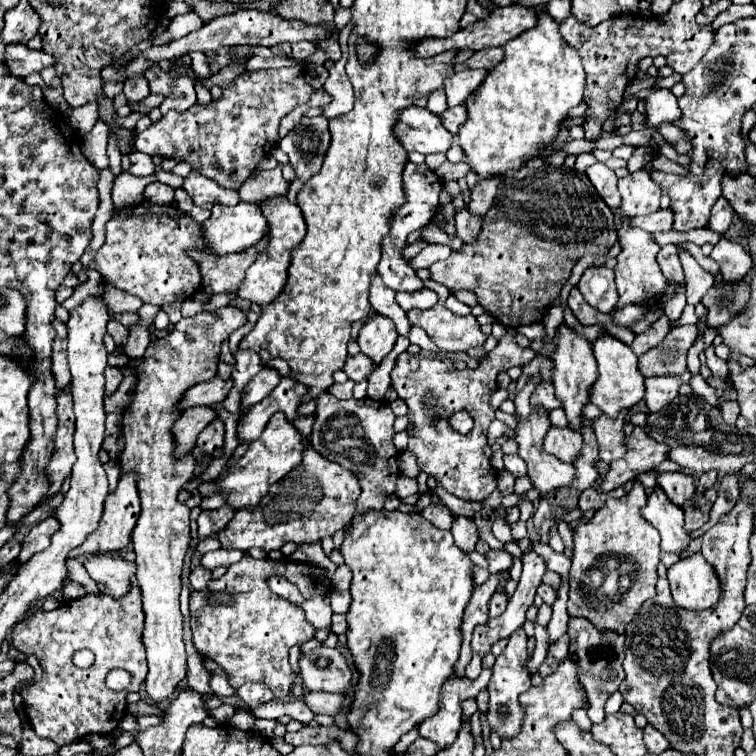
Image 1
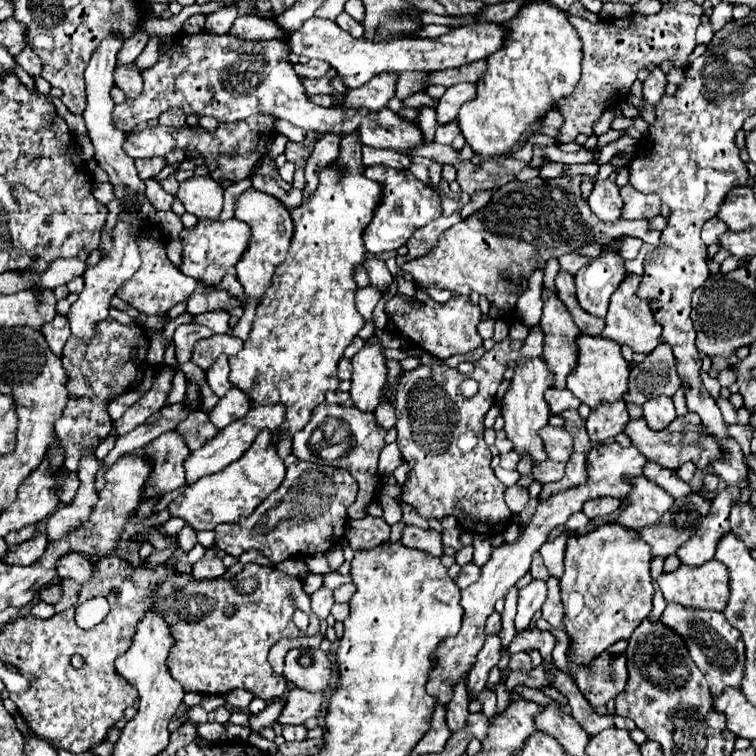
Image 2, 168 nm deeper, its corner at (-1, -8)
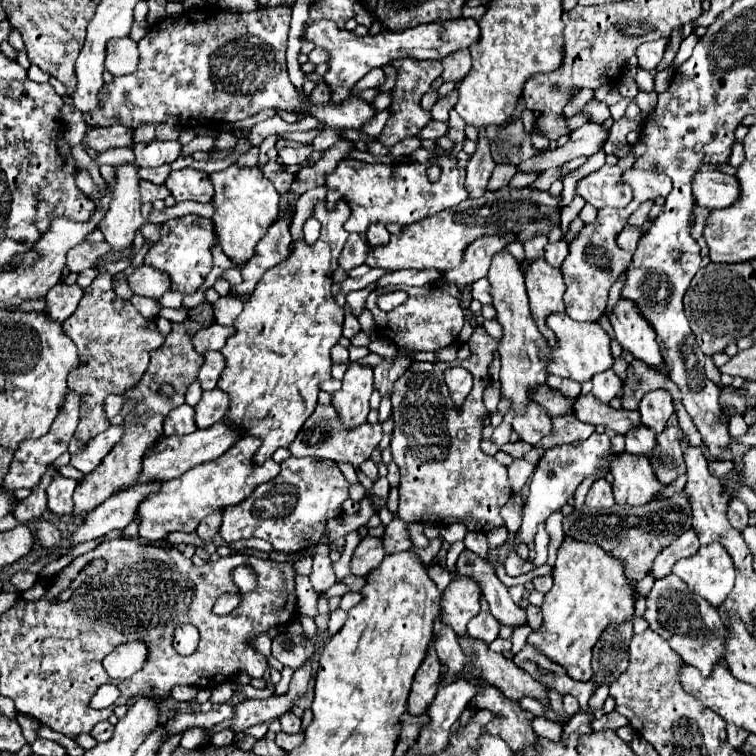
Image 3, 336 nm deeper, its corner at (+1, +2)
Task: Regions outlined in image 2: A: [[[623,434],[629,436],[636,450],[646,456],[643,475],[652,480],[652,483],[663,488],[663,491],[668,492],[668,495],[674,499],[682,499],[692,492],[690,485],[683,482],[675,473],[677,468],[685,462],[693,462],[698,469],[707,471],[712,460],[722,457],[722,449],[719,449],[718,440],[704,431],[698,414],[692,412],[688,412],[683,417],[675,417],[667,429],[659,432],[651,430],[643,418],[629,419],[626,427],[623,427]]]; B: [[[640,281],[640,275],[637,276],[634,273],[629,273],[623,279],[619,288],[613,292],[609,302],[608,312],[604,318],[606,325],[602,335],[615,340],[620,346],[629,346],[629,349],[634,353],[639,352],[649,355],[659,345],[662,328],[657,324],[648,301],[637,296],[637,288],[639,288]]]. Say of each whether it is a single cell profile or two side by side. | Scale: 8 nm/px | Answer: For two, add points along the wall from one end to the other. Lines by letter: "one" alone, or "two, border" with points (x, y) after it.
A: two, border (646, 461), (655, 461), (675, 470)
B: one

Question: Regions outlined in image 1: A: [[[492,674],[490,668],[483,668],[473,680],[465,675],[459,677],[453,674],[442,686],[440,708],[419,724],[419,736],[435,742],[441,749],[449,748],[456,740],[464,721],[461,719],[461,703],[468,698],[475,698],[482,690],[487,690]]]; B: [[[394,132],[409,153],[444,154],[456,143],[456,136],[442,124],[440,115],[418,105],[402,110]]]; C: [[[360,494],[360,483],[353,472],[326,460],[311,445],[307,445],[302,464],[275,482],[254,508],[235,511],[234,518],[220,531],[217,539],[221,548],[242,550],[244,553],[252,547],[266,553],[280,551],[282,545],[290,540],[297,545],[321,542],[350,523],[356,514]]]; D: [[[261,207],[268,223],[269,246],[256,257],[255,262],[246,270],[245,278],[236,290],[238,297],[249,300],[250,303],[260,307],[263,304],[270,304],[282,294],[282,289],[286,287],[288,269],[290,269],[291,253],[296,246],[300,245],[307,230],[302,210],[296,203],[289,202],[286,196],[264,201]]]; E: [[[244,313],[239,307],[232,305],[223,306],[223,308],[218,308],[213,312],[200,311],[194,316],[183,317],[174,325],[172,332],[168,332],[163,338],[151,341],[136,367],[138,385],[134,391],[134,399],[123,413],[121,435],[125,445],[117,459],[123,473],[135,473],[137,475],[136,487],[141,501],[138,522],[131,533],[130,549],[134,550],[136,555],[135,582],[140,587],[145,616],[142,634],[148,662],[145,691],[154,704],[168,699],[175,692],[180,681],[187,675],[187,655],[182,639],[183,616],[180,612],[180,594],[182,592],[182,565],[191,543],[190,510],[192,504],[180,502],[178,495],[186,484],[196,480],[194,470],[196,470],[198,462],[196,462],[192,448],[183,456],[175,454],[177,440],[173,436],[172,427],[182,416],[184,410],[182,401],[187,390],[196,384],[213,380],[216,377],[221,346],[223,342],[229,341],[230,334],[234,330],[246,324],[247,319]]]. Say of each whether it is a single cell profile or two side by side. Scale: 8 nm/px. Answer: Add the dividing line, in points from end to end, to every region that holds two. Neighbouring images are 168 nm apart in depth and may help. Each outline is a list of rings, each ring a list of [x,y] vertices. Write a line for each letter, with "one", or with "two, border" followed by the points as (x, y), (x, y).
A: one
B: one
C: one
D: one
E: one

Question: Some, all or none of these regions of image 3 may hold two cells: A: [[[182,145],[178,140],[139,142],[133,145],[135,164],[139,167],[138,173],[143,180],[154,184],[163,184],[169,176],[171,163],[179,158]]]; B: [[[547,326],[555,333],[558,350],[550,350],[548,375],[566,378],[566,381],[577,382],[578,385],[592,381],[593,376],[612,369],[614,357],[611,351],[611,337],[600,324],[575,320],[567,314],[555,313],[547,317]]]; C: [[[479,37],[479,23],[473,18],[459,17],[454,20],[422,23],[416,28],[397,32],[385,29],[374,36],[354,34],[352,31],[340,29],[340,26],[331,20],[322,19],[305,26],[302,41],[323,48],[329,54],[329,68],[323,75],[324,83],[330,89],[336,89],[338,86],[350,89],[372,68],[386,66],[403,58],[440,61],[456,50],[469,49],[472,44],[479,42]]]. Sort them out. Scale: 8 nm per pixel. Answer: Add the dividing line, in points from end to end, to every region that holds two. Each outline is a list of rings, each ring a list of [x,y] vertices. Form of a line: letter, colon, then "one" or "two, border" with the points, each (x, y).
A: two, border (169, 165), (162, 163), (158, 166), (139, 167)
B: one
C: one

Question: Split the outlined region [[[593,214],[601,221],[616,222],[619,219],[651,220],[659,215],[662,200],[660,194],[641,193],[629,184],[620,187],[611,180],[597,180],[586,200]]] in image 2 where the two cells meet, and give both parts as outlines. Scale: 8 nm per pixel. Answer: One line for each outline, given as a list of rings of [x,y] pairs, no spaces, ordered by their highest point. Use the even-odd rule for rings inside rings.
[[[597,180],[586,202],[601,221],[616,222],[622,219],[624,201],[620,186],[611,180]]]
[[[626,184],[626,186],[620,187],[620,195],[624,201],[622,219],[632,221],[646,218],[651,220],[651,218],[659,215],[659,208],[662,204],[660,194],[641,193]]]

